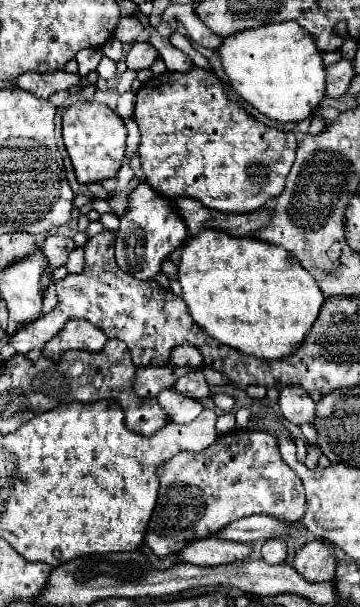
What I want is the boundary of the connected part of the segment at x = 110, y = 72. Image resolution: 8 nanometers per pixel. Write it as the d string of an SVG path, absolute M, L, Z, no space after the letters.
M104 55L102 61L100 61L100 65L98 65L98 69L96 69L96 73L98 73L102 79L112 79L112 77L116 75L116 63Z

